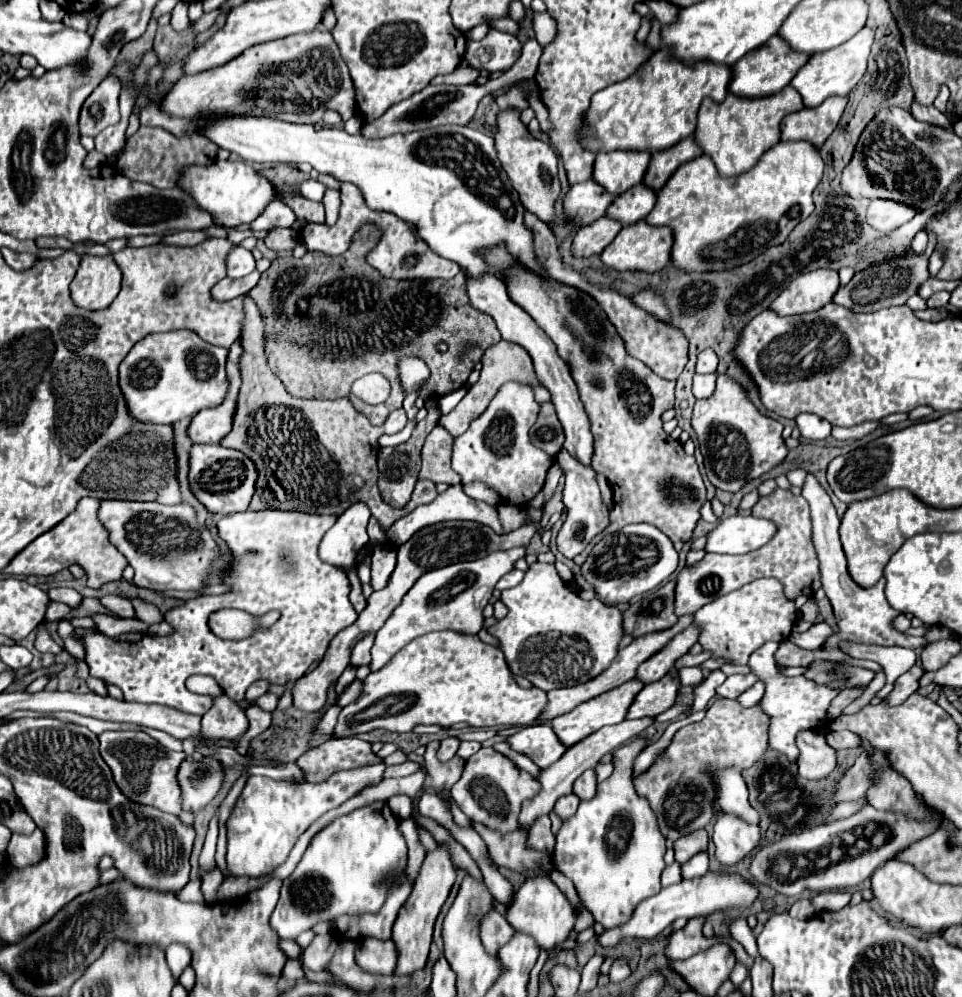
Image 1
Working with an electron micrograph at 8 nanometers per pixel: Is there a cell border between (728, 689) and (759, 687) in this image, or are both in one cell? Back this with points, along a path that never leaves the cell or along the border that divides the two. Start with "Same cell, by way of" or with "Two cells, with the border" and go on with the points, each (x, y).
Two cells, with the border (737, 700), (737, 698), (746, 690), (751, 688), (757, 682), (758, 679)

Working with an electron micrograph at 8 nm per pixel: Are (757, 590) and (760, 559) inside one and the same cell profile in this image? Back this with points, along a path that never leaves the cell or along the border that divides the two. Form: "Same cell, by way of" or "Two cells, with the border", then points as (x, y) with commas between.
Two cells, with the border (693, 616), (702, 607), (715, 601), (718, 597), (723, 597), (761, 578), (779, 579), (783, 583), (786, 597), (794, 600)

